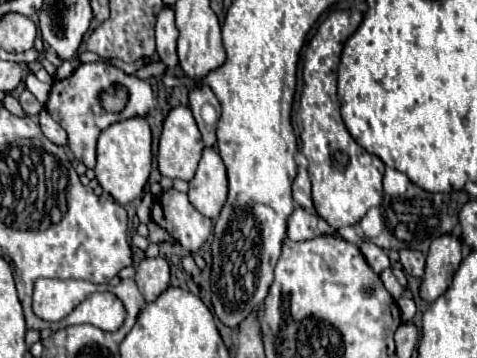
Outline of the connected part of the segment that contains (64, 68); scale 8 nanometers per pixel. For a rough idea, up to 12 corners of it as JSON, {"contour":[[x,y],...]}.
{"contour":[[76,58],[64,60],[56,66],[56,78],[68,78],[76,68]]}

